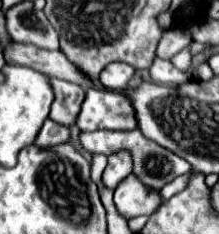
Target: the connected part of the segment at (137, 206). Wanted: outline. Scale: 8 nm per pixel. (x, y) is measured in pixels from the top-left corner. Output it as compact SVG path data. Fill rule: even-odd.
M130 174L114 190L114 202L124 218L134 218L142 214L150 216L152 212L156 212L162 204L162 198L158 190L146 188L134 174Z

